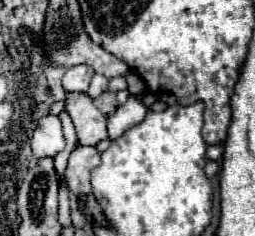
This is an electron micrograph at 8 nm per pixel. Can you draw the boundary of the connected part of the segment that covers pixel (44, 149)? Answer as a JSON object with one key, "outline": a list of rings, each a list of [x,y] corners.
{"outline":[[[44,115],[32,135],[32,153],[38,159],[44,159],[54,157],[62,149],[64,149],[64,137],[60,119],[54,115]]]}

